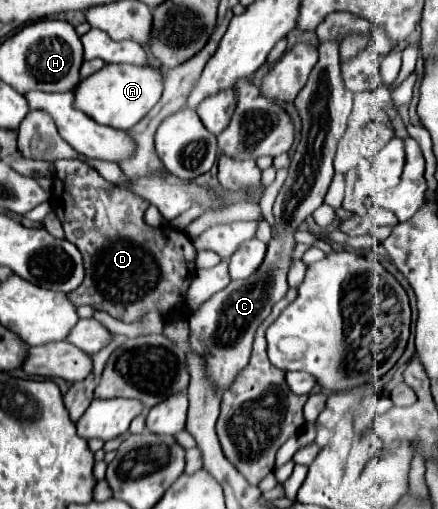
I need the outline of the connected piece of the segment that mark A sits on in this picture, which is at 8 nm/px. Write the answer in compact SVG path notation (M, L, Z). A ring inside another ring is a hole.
M106 63L100 71L82 79L74 89L74 109L84 111L90 119L100 125L110 125L116 129L134 127L160 99L164 89L162 75L148 67L136 65L112 65Z

